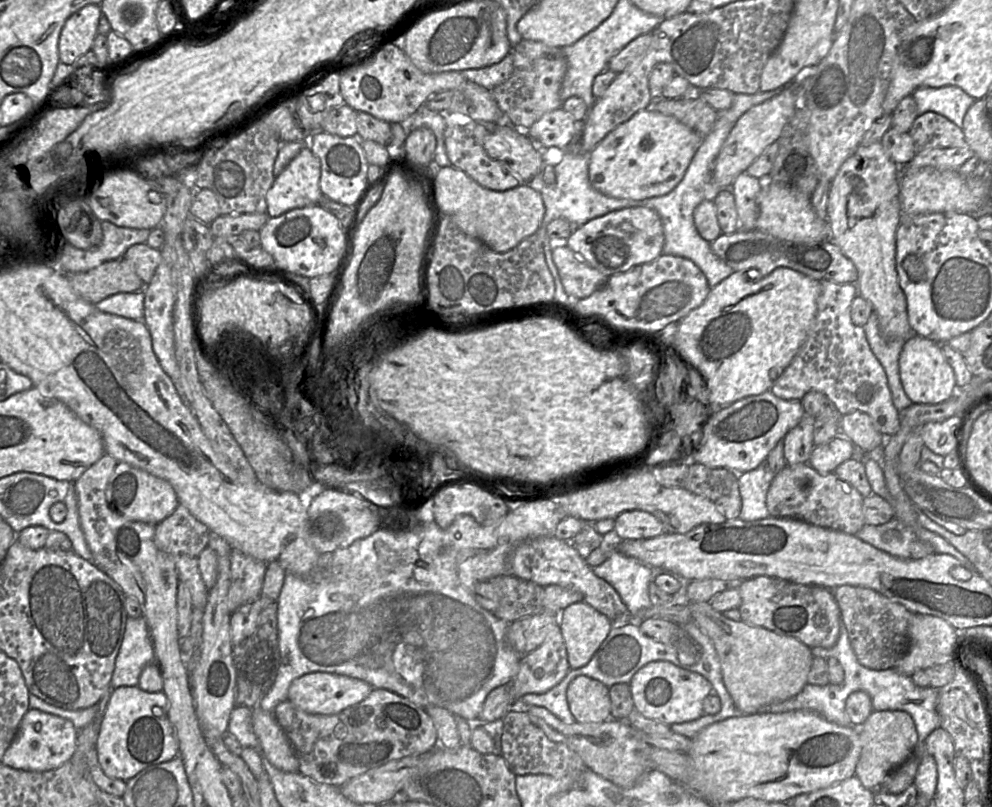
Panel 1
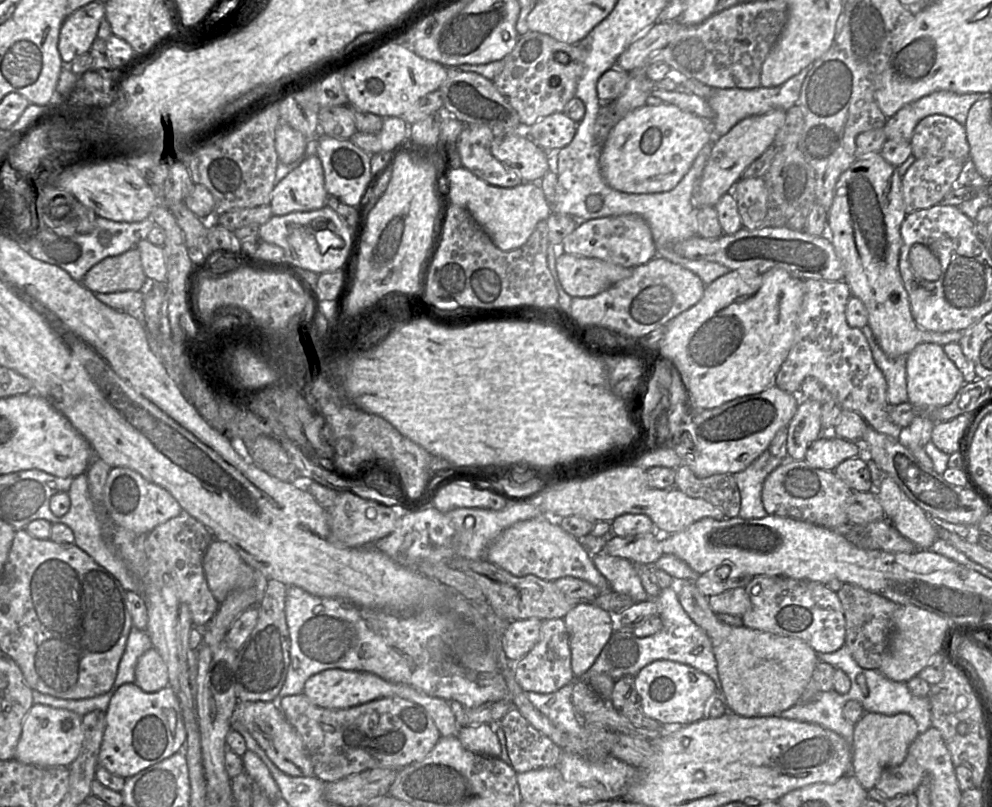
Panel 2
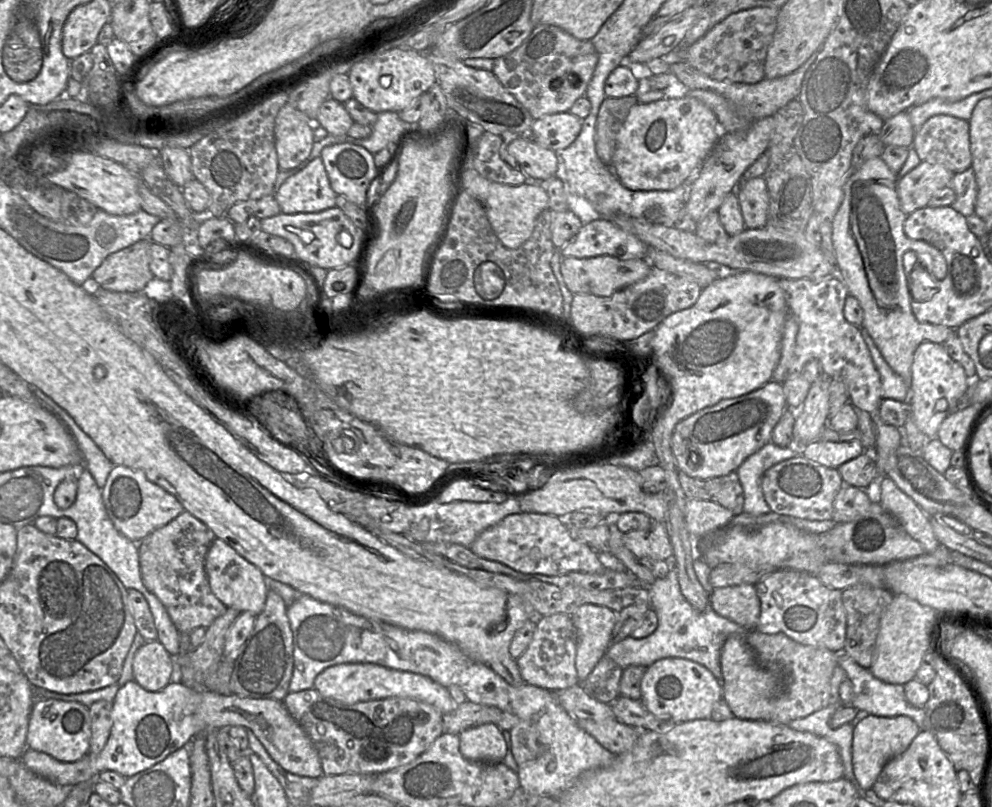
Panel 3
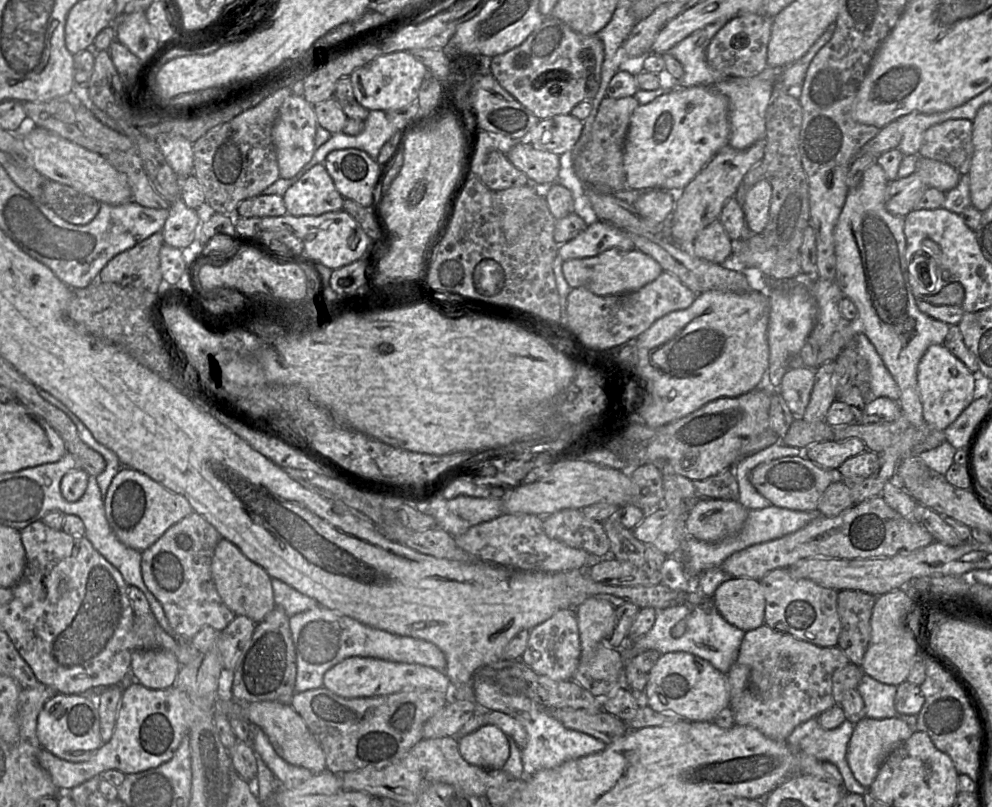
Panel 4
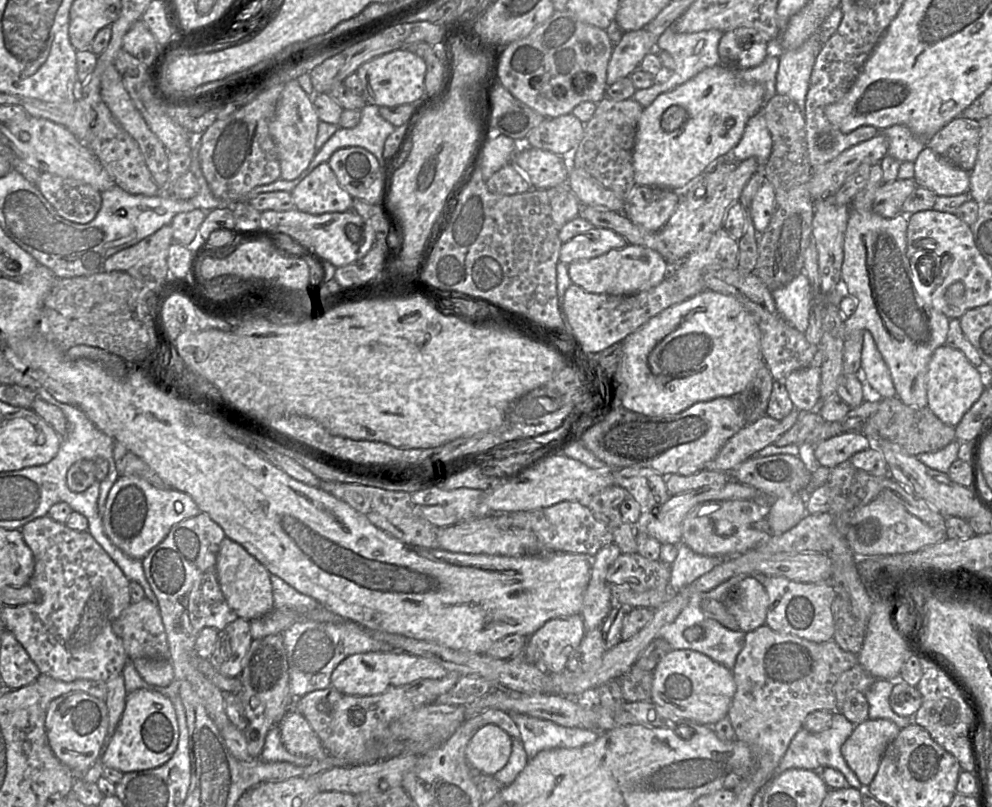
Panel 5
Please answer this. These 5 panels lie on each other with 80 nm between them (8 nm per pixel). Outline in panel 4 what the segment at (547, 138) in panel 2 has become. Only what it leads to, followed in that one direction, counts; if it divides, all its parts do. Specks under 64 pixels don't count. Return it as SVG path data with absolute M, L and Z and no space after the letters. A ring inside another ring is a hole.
M572 114L540 120L527 135L527 141L540 150L558 156L572 151L583 130L583 122Z

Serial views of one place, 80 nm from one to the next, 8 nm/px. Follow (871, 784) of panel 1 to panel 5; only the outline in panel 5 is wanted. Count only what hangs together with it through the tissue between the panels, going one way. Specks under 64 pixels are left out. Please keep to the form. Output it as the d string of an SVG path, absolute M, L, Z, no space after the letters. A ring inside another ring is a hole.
M867 719L855 725L853 733L843 744L841 748L842 755L864 788L867 788L873 781L886 747L897 737L900 730L891 720Z

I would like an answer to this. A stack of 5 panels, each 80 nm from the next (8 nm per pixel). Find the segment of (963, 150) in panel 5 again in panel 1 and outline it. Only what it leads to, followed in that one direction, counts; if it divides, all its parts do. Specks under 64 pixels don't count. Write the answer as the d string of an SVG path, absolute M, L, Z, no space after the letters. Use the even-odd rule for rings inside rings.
M934 112L918 115L909 134L912 137L916 154L933 149L956 148L966 145L963 129Z

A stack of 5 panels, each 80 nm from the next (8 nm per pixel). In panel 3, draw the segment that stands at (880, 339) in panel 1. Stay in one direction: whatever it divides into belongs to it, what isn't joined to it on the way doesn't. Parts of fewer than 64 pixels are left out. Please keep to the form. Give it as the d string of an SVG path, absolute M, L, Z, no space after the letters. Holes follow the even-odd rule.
M861 327L861 334L880 375L882 399L886 398L907 402L909 398L909 387L904 379L895 373L885 361L868 331Z

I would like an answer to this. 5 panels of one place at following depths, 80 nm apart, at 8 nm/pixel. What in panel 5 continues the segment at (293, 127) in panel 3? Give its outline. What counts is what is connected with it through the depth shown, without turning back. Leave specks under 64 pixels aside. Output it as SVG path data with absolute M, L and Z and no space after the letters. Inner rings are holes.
M297 79L285 83L277 101L275 114L269 123L269 133L278 153L281 179L294 180L309 166L317 153L318 125L319 118L313 106L312 96L302 89Z

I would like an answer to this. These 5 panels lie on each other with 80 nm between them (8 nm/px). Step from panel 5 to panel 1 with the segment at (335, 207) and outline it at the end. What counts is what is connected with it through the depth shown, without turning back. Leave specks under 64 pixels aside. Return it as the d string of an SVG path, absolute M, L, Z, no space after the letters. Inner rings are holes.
M304 147L275 178L266 194L266 213L278 217L294 208L316 205L322 196L319 186L321 163Z

